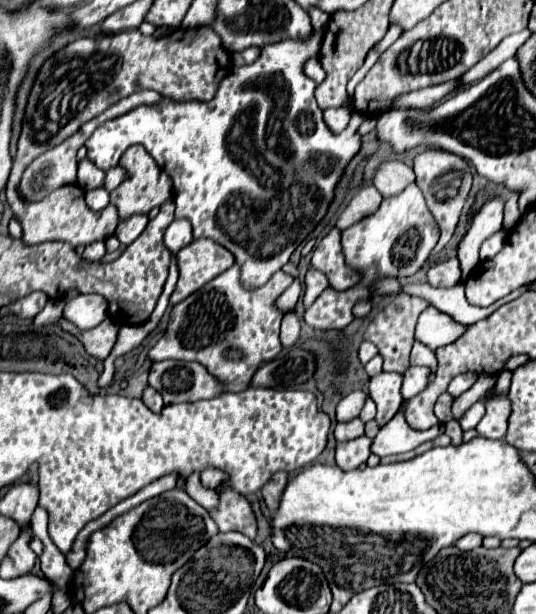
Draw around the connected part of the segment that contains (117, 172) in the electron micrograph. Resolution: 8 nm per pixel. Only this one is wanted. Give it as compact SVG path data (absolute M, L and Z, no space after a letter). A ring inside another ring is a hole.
M119 165L107 170L105 172L103 188L107 188L111 192L113 188L117 188L119 182L123 182L123 178L125 178L125 170L121 170L121 166Z

